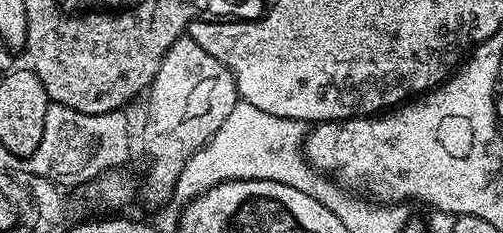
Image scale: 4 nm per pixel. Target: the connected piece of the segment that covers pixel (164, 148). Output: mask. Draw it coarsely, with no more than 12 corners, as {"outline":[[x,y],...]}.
{"outline":[[173,41],[146,99],[141,195],[177,177],[241,100],[231,70]]}

